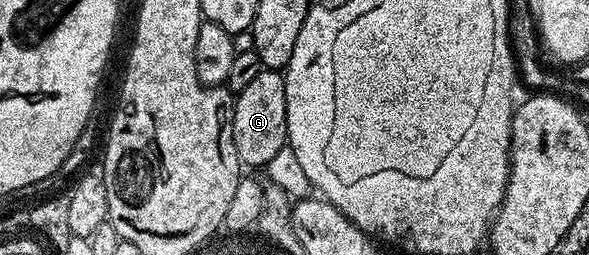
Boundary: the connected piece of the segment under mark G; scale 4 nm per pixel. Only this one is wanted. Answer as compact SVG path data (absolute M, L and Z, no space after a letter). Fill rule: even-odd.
M260 69L257 75L235 96L232 105L232 136L236 152L245 168L267 168L278 149L288 146L286 125L286 85L276 69Z

